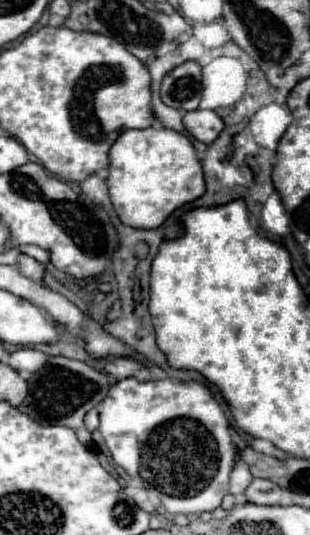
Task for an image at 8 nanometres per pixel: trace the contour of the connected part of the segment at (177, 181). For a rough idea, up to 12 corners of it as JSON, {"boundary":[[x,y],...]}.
{"boundary":[[125,131],[109,197],[129,227],[157,229],[205,193],[191,141]]}

